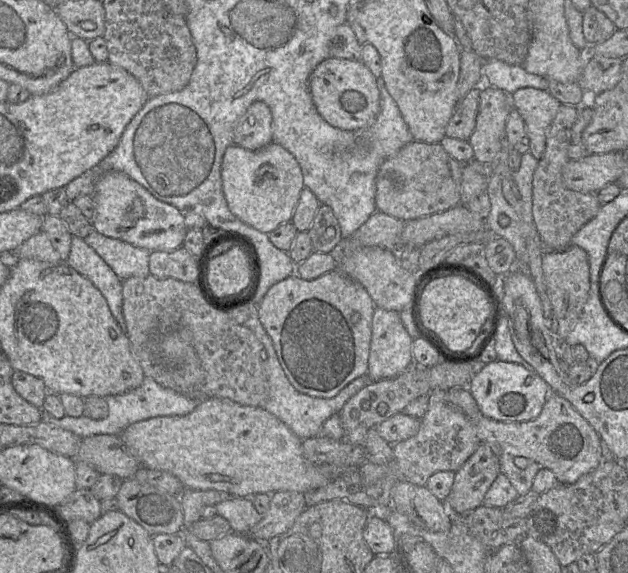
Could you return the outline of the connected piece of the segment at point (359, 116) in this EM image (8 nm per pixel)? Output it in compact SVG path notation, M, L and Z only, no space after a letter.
M328 57L311 73L309 91L319 115L338 129L365 132L379 112L377 80L361 61Z

